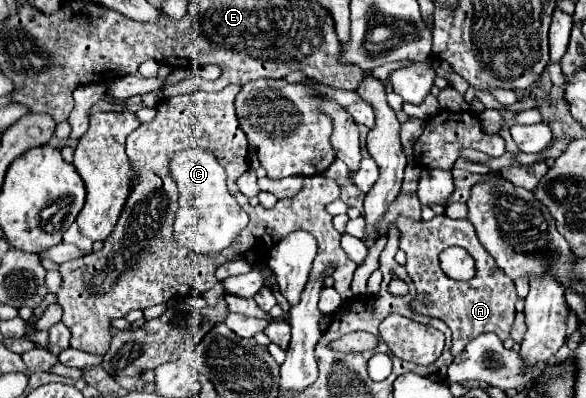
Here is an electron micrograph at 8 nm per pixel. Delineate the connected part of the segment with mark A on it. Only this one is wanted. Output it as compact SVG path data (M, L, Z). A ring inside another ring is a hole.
M434 216L430 222L424 220L408 220L398 218L398 228L402 232L400 248L406 252L406 272L414 280L418 294L412 302L416 312L422 312L424 316L434 316L446 322L446 326L452 330L452 348L450 352L458 356L468 340L474 340L478 334L494 332L500 340L506 340L512 332L514 314L516 314L516 290L510 276L504 276L500 272L498 264L484 252L484 246L480 244L472 224L468 220L452 220L448 216ZM448 246L462 246L470 252L470 256L476 260L476 276L470 282L454 282L452 278L444 276L438 254Z

